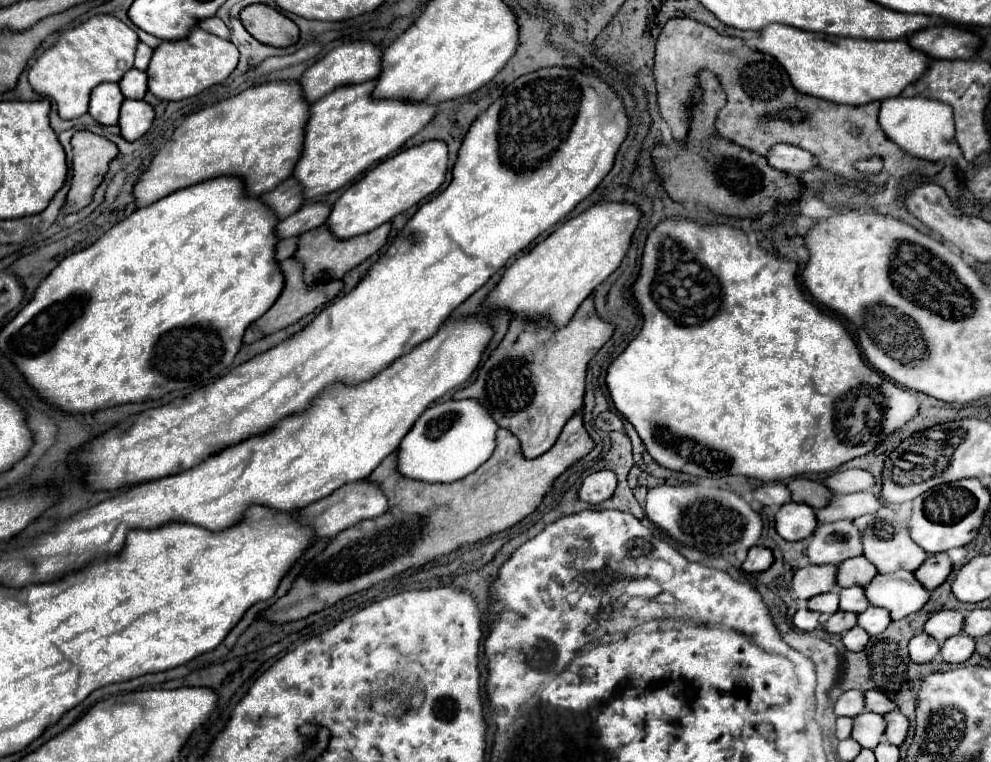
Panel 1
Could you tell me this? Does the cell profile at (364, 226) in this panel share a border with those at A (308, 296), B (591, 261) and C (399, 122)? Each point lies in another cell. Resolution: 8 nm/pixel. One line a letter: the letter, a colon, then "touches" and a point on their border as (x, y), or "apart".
A: apart
B: apart
C: touches (372, 166)

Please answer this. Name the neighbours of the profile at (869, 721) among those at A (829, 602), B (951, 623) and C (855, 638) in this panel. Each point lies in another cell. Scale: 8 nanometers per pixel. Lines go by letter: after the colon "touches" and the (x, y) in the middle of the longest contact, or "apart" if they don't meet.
A: apart
B: apart
C: apart

